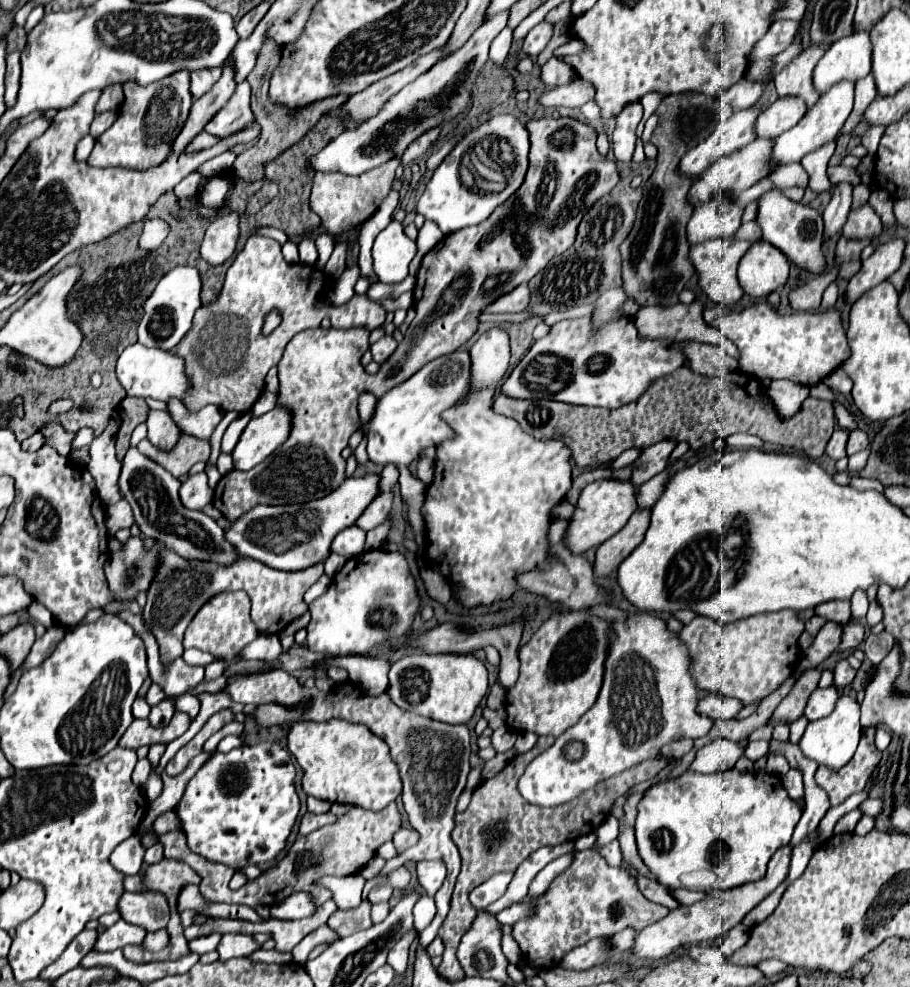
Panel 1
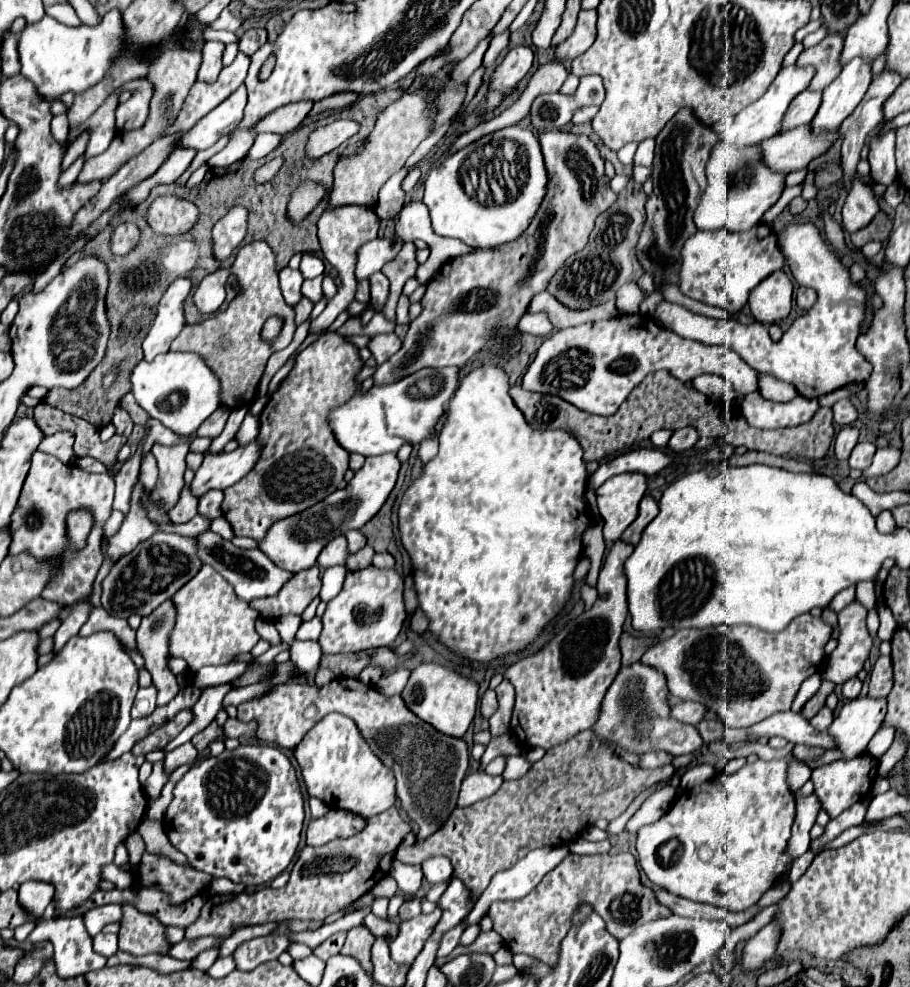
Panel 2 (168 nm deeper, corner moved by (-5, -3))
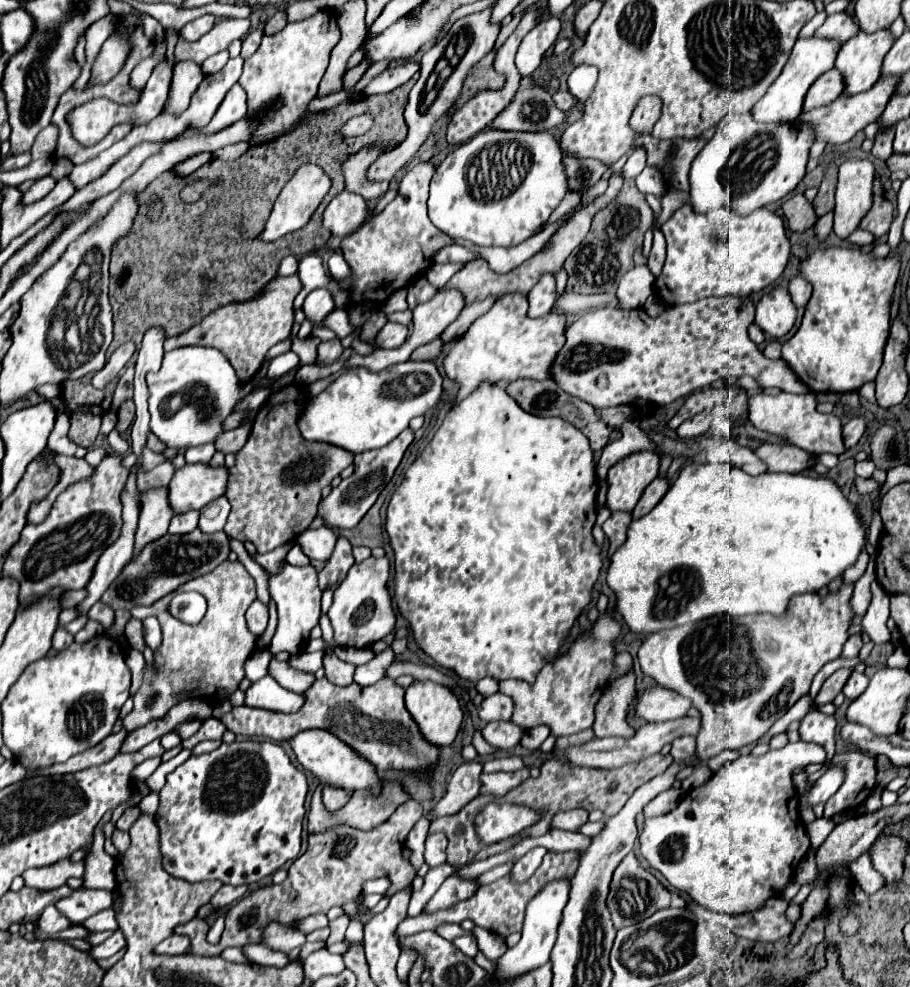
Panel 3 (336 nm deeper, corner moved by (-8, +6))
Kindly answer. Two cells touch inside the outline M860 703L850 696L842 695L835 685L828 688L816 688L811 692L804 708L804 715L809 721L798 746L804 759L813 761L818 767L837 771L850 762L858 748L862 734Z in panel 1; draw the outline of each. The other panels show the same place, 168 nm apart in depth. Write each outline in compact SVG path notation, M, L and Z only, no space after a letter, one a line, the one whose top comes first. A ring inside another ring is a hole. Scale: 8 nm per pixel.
M835 685L828 688L816 688L811 692L804 708L804 715L808 721L826 717L835 709L837 699L841 692Z
M840 695L837 699L835 709L826 717L809 721L803 737L799 740L798 746L804 759L813 761L818 767L837 771L850 762L858 748L862 734L860 719L860 703L850 696Z

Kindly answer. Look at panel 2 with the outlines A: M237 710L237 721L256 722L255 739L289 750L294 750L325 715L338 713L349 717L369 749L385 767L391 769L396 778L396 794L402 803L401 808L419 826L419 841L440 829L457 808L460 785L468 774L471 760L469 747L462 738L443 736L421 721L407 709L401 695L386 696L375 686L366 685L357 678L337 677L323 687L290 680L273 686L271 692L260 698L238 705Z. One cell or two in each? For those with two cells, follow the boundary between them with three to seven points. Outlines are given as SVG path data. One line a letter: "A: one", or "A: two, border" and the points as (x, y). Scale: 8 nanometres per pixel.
A: one

